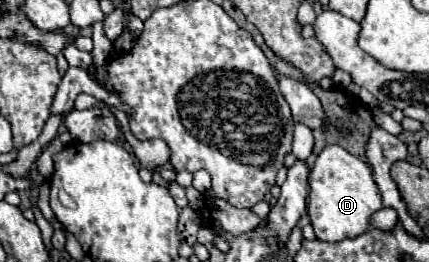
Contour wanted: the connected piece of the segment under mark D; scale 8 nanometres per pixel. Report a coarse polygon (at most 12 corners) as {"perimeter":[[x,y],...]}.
{"perimeter":[[327,145],[309,175],[315,237],[359,237],[383,207],[369,167]]}

